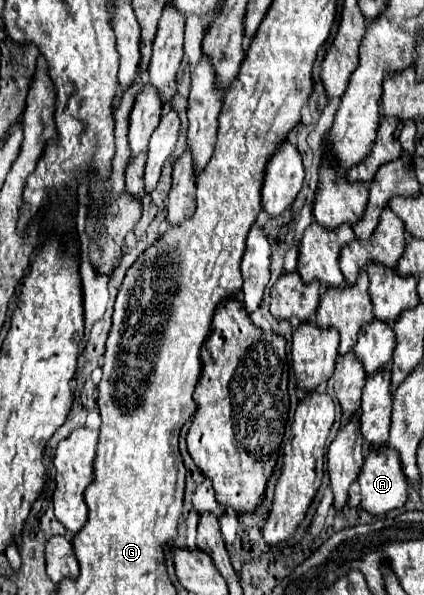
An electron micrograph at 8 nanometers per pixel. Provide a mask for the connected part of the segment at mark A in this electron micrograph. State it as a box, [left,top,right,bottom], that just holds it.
[358,450,408,516]

